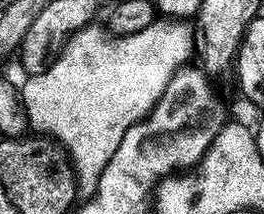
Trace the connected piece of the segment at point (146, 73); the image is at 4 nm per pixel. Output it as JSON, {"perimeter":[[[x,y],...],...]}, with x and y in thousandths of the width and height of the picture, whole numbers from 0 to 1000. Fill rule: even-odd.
{"perimeter":[[[591,98],[568,107],[549,136],[534,136],[534,154],[504,154],[500,164],[451,164],[424,173],[386,121],[333,117],[295,145],[288,164],[269,168],[269,187],[239,220],[239,238],[201,285],[193,313],[170,322],[170,341],[152,350],[102,350],[91,388],[80,388],[80,477],[83,509],[102,537],[106,579],[136,617],[174,621],[189,645],[205,650],[254,715],[258,743],[269,748],[284,790],[284,832],[292,874],[303,897],[326,893],[345,902],[371,860],[371,832],[383,827],[386,794],[398,790],[402,762],[428,715],[443,710],[458,650],[477,612],[534,570],[572,514],[587,500],[587,481],[625,435],[629,402],[640,397],[644,369],[659,360],[663,336],[705,318],[727,290],[739,257],[739,154],[742,131],[708,98]]]}

